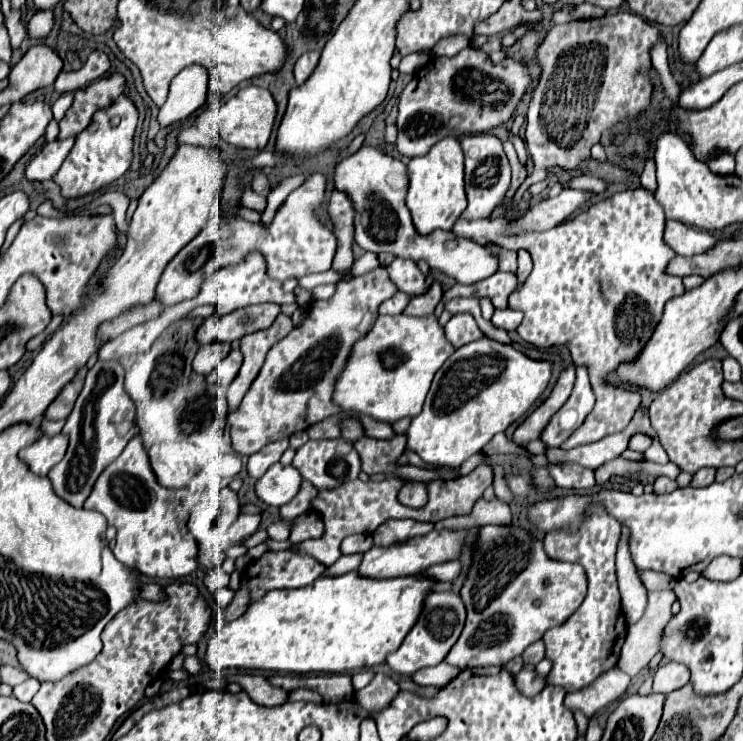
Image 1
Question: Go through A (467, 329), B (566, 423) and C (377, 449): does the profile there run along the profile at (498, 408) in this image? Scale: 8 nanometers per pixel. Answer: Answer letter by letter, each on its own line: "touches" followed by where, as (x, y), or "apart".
A: touches (471, 341)
B: apart
C: touches (405, 441)

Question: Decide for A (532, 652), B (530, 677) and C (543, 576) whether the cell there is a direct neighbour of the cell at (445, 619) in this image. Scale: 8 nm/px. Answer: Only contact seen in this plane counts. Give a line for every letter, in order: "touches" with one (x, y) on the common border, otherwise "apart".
A: apart
B: apart
C: touches (463, 626)

